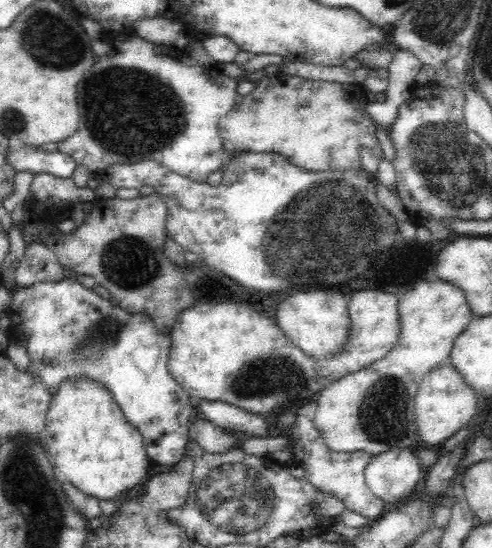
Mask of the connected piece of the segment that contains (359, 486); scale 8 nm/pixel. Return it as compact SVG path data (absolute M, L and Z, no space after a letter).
M316 399L306 402L300 410L296 410L298 412L298 420L292 424L289 435L289 440L292 441L292 464L300 466L304 470L304 478L316 485L316 488L320 489L322 493L338 497L344 503L346 509L361 514L364 518L375 520L388 509L388 505L378 498L366 484L363 472L374 454L364 451L336 452L330 450L316 428L316 411Z

